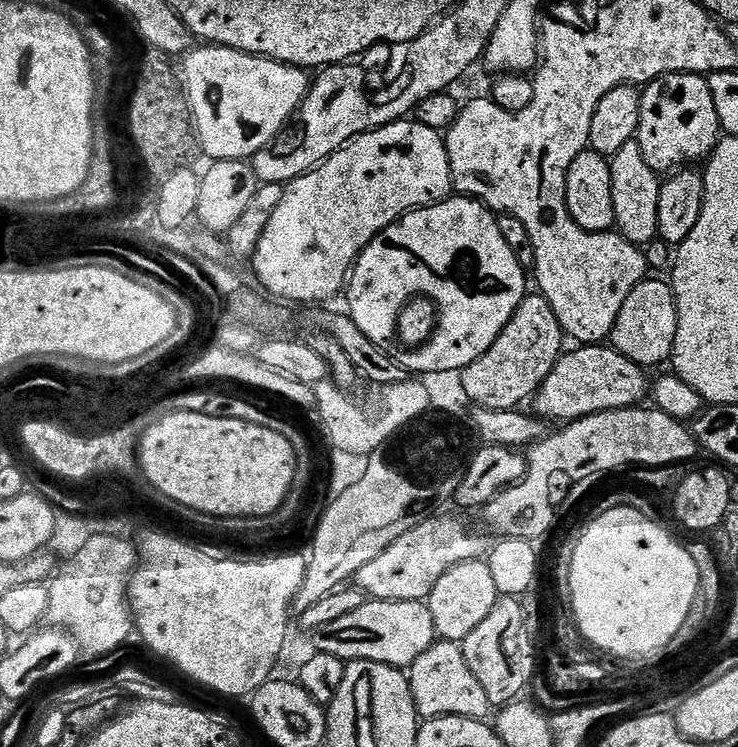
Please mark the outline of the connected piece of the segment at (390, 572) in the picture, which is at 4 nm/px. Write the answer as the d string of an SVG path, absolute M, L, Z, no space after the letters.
M433 514L414 526L398 542L386 546L374 562L366 562L362 570L354 577L355 587L364 593L365 597L373 600L389 600L402 602L403 600L427 601L434 590L434 582L446 574L454 566L467 560L478 560L487 557L490 551L489 541L468 532L468 528L460 520L452 516Z

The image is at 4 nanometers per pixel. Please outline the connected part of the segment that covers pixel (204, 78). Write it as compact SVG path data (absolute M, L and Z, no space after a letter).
M196 46L183 57L182 88L191 108L194 136L209 161L248 160L267 148L300 110L310 76L293 64L251 56L236 48Z

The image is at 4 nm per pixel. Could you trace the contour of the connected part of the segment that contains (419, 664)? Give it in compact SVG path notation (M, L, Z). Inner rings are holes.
M437 639L430 650L422 654L422 658L414 661L407 678L416 715L424 720L457 716L487 721L488 711L493 711L494 705L490 698L486 698L486 690L482 690L478 678L474 678L474 673L470 671L470 666L466 666L463 647L457 641Z

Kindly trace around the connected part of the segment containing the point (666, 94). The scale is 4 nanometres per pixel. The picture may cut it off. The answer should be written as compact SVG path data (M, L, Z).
M670 72L667 76L659 76L650 81L640 97L640 125L635 139L640 144L642 158L646 158L646 166L650 166L658 174L671 174L681 168L707 161L716 149L717 142L722 139L718 110L714 106L707 79L694 72Z

